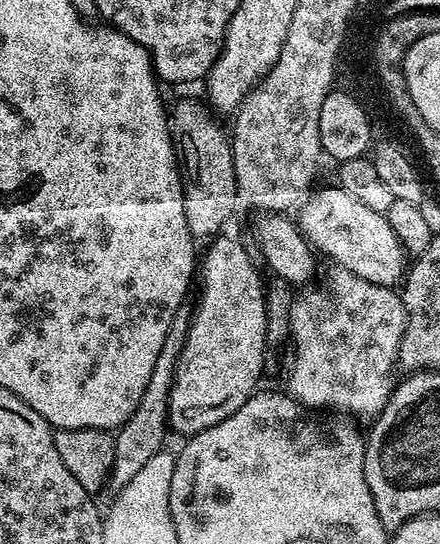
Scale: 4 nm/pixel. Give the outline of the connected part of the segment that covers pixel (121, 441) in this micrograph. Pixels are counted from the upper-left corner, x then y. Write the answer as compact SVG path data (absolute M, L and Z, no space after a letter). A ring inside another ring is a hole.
M187 308L180 309L173 316L169 328L165 332L165 344L161 344L161 352L157 356L157 364L153 364L153 376L149 376L149 384L145 384L145 392L141 392L141 404L125 420L125 424L119 427L115 434L115 451L113 452L113 468L109 479L112 491L118 492L152 456L157 456L164 449L163 441L169 435L169 396L175 383L175 373L181 360L181 352L185 352L185 340L189 340L189 328L191 327L192 311Z

